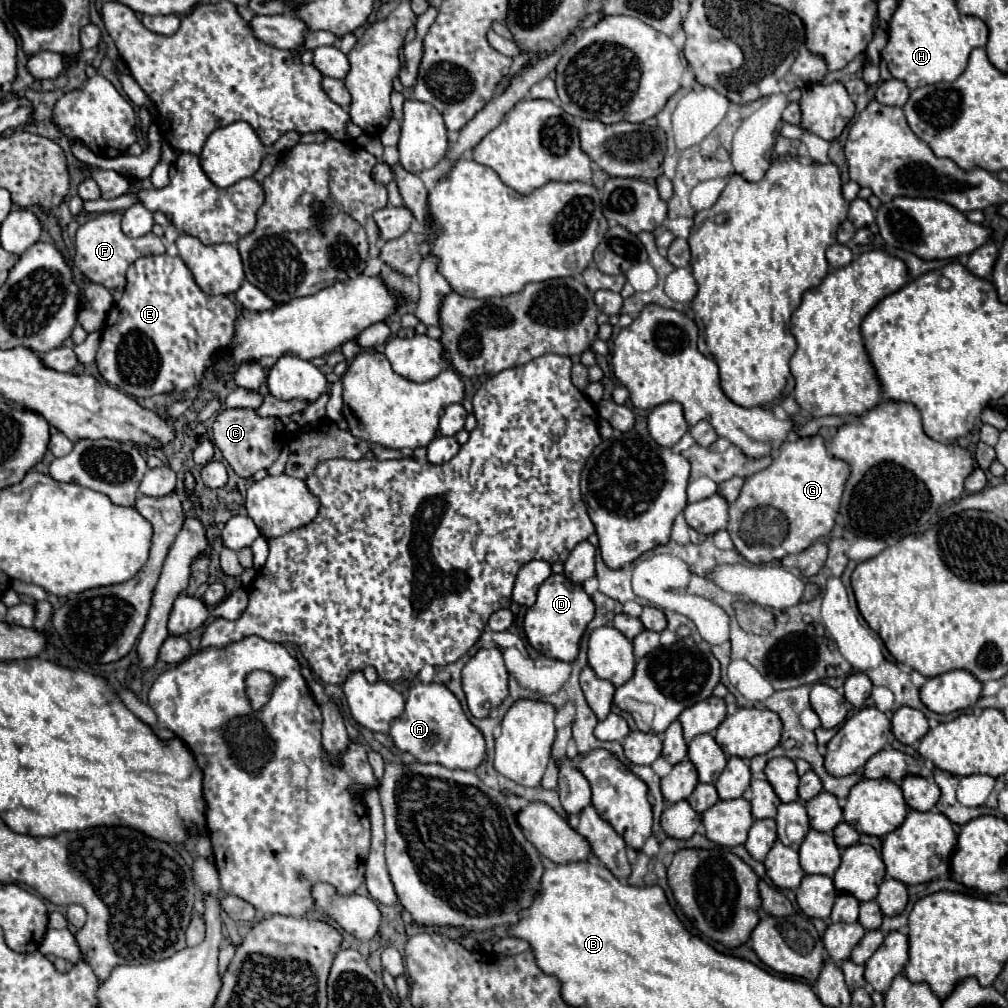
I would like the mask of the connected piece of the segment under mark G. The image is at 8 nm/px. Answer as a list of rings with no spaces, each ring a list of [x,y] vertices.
[[[820,435],[802,437],[798,441],[784,441],[778,459],[774,459],[772,465],[766,467],[764,471],[748,477],[744,481],[744,489],[740,491],[740,497],[730,505],[728,533],[734,541],[736,551],[744,555],[750,563],[768,563],[782,559],[790,553],[800,553],[816,539],[826,537],[834,527],[840,507],[840,497],[842,497],[840,493],[844,491],[848,471],[850,467],[844,461],[838,461],[836,457],[830,457],[826,453]]]

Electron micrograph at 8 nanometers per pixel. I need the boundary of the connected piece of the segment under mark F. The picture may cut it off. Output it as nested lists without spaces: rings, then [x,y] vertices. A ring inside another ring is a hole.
[[[100,213],[98,217],[86,221],[84,225],[78,227],[76,231],[76,255],[74,255],[74,265],[94,283],[104,285],[106,289],[114,291],[118,287],[126,285],[126,269],[144,255],[162,255],[164,253],[164,243],[160,237],[154,233],[148,233],[144,237],[128,237],[120,229],[120,213]]]

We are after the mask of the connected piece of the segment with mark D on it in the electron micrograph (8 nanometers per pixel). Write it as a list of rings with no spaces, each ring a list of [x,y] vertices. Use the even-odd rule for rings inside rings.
[[[550,575],[538,589],[536,603],[526,611],[524,633],[528,643],[546,657],[572,663],[578,655],[580,639],[586,625],[594,617],[594,603],[584,593],[582,585],[574,585],[564,575]]]

